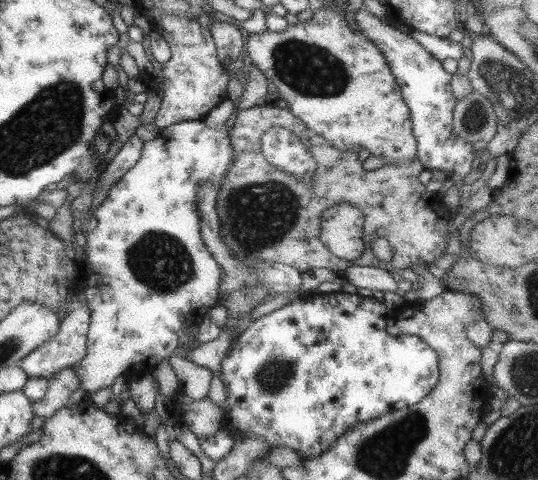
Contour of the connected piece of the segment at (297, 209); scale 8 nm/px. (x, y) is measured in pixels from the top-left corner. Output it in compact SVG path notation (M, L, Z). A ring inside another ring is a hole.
M271 104L236 110L228 126L234 158L218 187L216 212L220 219L221 237L243 267L253 267L259 262L283 263L301 273L313 268L341 273L352 264L379 268L380 263L370 248L375 238L388 241L393 269L426 264L444 255L445 242L451 237L447 230L451 215L440 195L425 190L419 178L424 167L417 157L409 163L384 163L378 169L363 170L356 154L335 149L306 130L287 107L278 108ZM271 127L287 129L304 139L317 167L310 183L303 183L301 177L297 179L277 171L264 160L259 137ZM338 203L356 207L364 217L364 248L362 254L352 261L335 257L319 239L321 214Z

